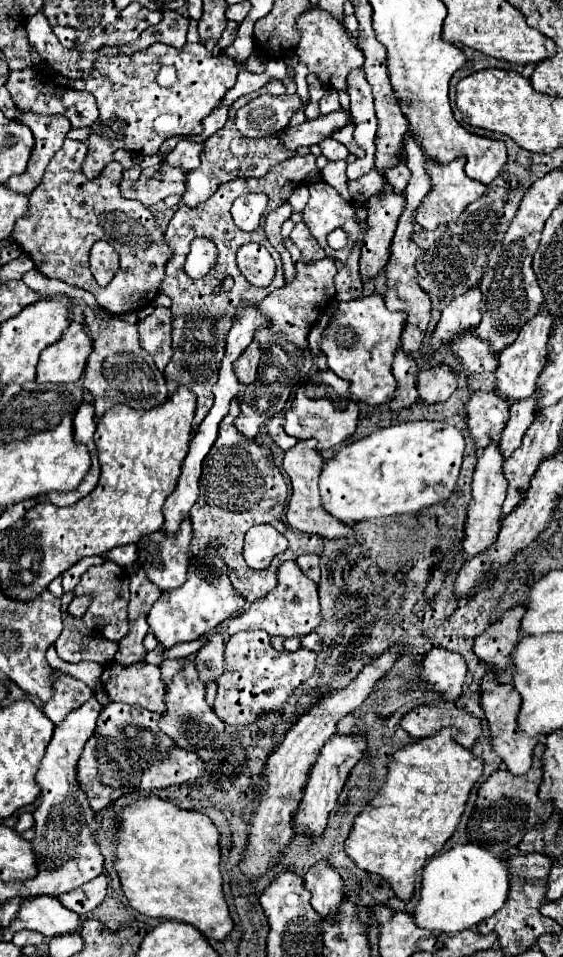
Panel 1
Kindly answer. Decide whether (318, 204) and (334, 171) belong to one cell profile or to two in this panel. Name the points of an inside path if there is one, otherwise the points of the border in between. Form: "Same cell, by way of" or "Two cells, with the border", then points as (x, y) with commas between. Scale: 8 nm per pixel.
Two cells, with the border (323, 181), (332, 186), (346, 202), (352, 202)

